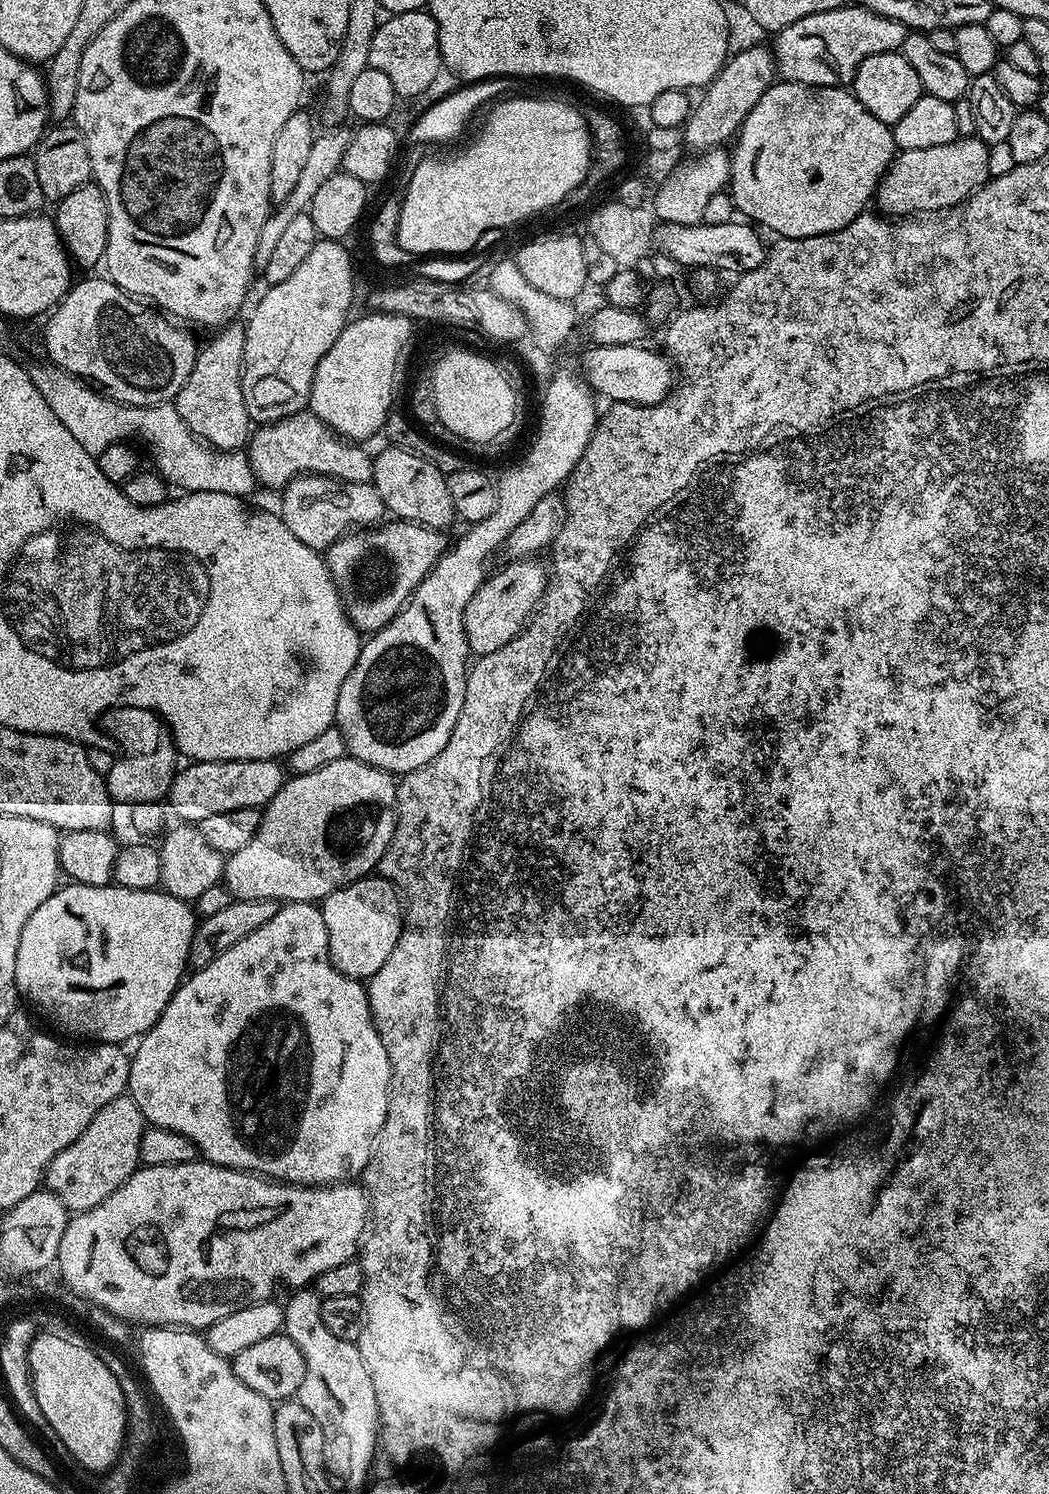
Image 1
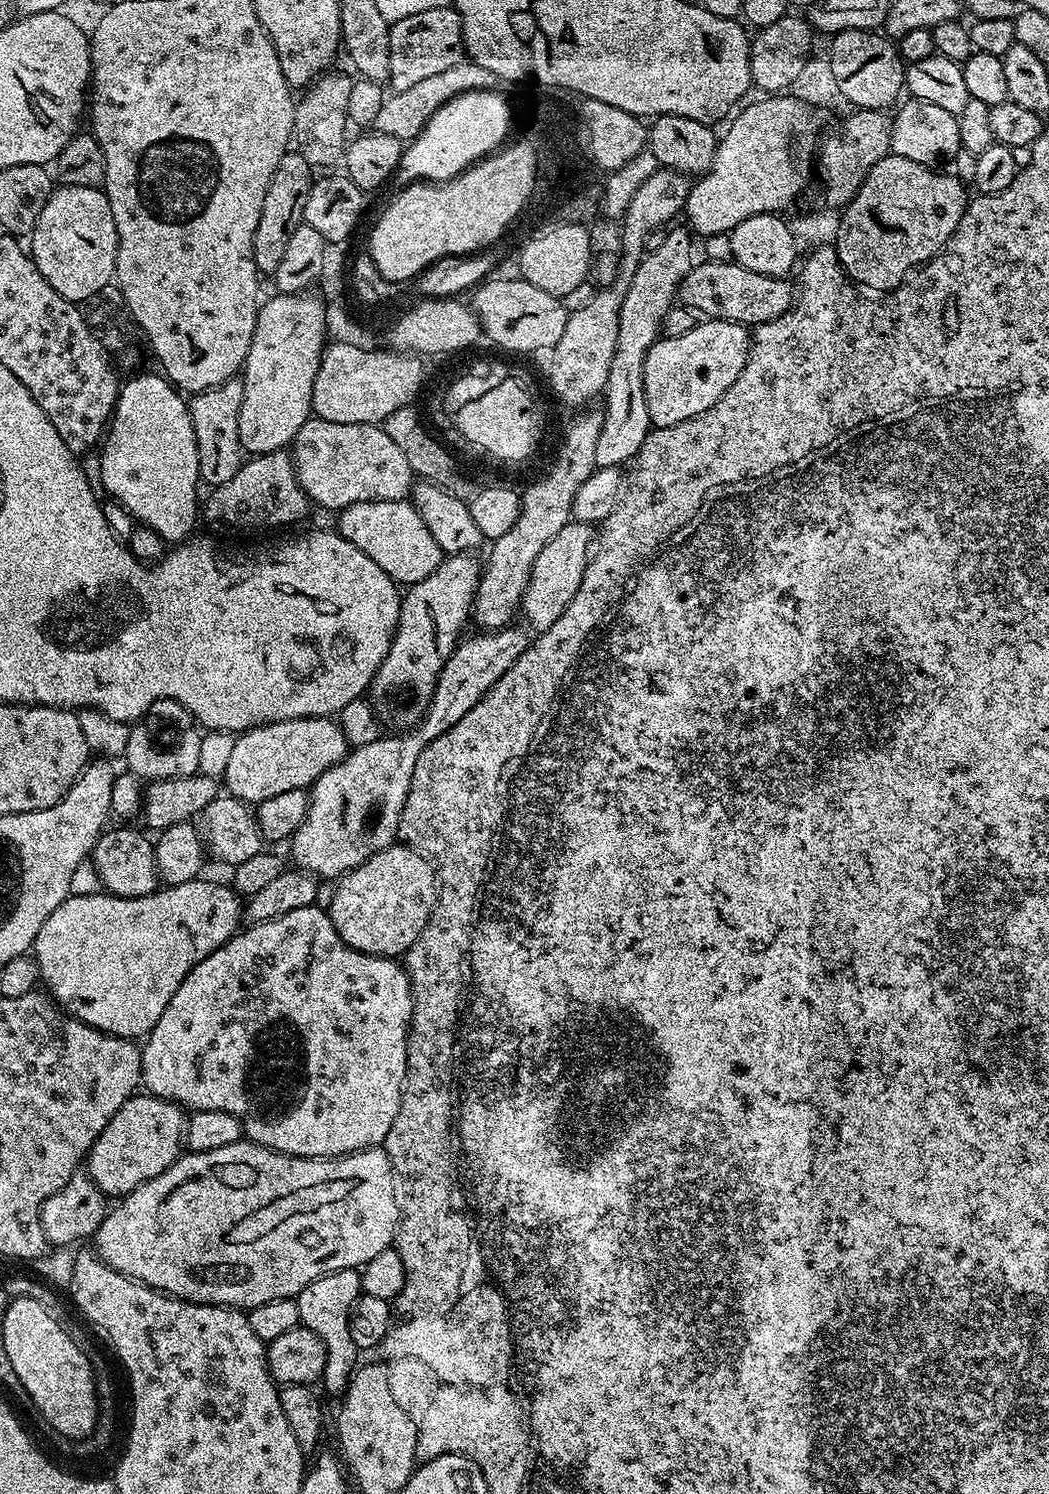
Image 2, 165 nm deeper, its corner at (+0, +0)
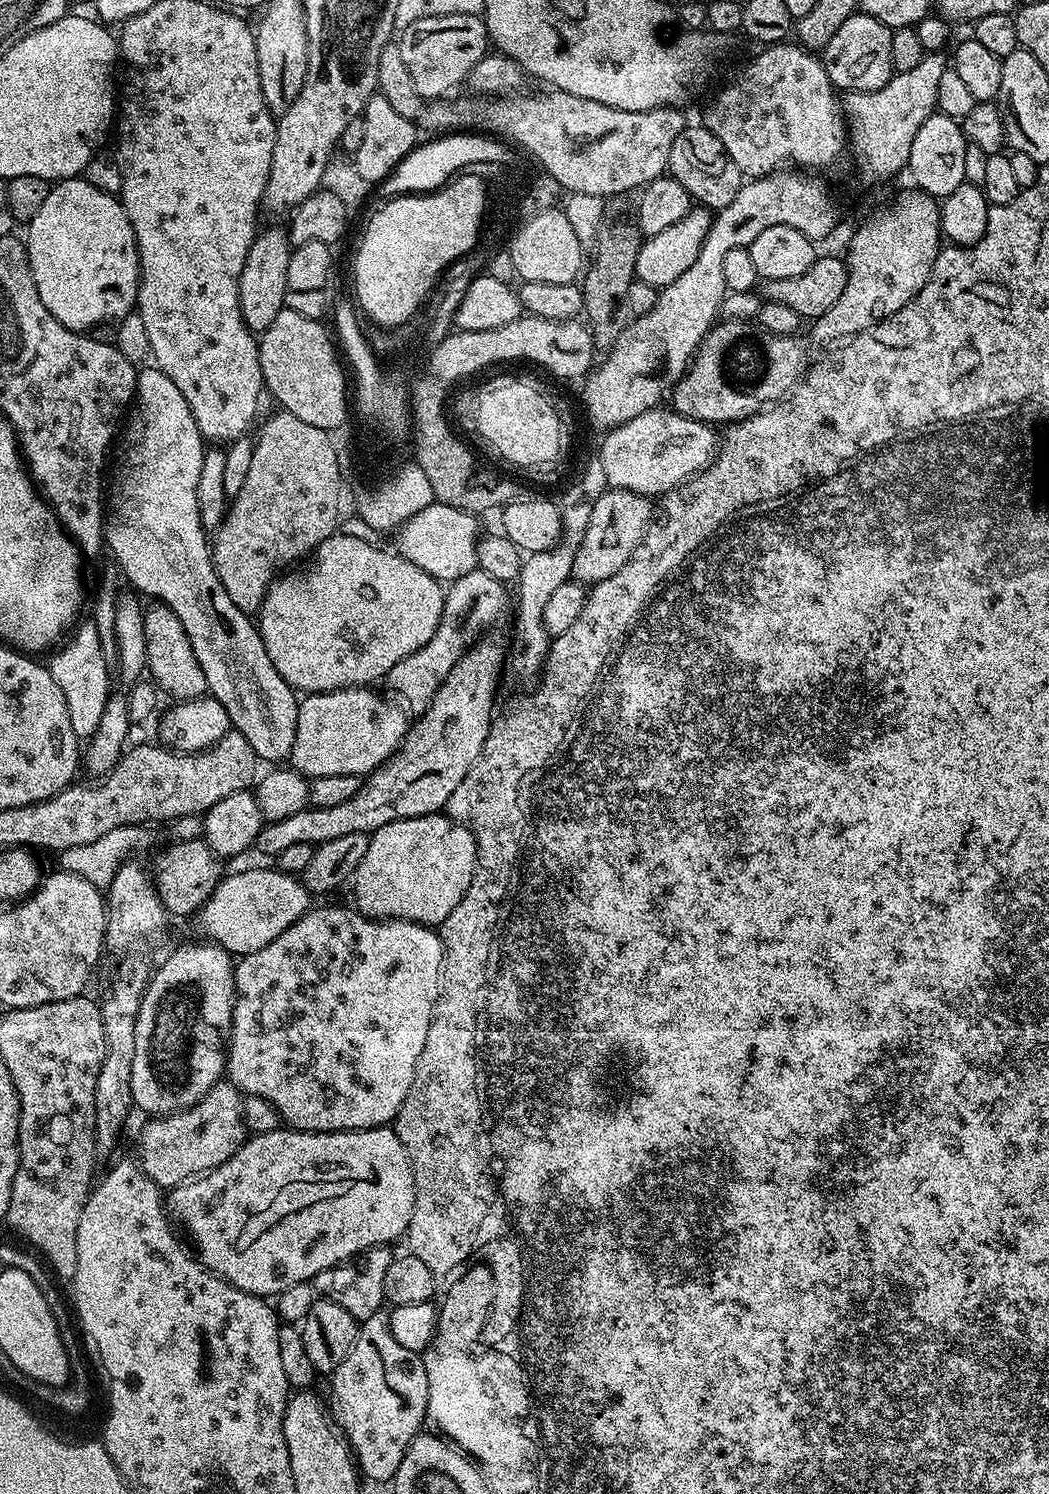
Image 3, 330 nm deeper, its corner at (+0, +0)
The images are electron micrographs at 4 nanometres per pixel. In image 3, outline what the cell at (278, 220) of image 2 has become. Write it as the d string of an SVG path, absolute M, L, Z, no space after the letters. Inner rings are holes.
M283 227L268 228L257 231L252 239L250 250L246 254L246 262L242 266L242 274L238 282L238 302L242 310L242 318L246 326L254 334L262 333L286 305L284 299L288 293L286 286L286 266L290 266L294 245Z

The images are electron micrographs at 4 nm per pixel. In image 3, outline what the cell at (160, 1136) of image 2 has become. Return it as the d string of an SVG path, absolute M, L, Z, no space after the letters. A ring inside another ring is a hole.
M231 1082L211 1088L194 1106L183 1112L149 1119L140 1132L138 1163L162 1190L171 1190L205 1172L213 1171L239 1150L246 1139L244 1116L240 1113L242 1093Z

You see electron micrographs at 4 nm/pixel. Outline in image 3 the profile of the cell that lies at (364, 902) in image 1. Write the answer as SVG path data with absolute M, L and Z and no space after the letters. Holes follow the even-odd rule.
M447 814L406 818L390 822L368 837L366 855L358 862L358 870L352 875L350 889L356 911L373 920L413 920L416 924L439 926L462 902L466 890L476 873L476 839L472 831Z

